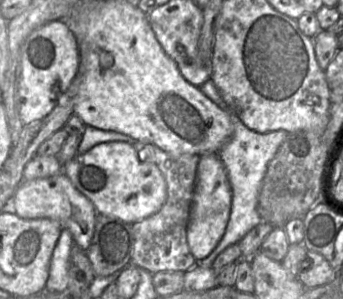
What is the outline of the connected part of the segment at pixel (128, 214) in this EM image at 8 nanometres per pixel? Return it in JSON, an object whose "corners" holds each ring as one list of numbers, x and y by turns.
{"corners":[[122,141,98,144,63,165,62,172,94,205,100,214,134,224,157,213,167,199,167,185,159,168,141,162,136,149]]}

